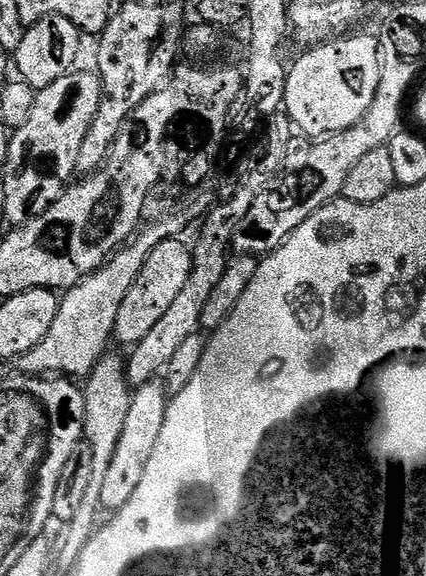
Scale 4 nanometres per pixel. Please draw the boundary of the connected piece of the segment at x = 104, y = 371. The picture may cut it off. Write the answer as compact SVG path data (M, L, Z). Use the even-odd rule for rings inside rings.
M106 352L83 385L86 397L84 440L93 452L94 463L101 467L108 467L119 447L127 423L127 411L133 402L126 358L113 352Z

